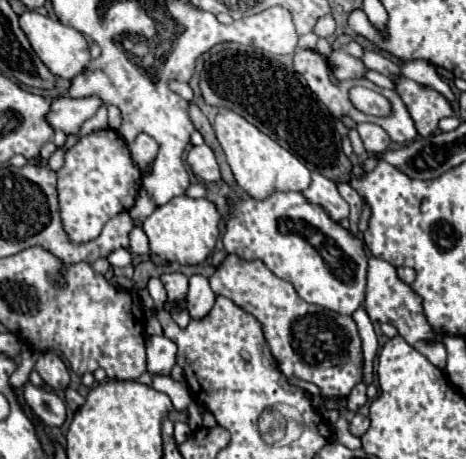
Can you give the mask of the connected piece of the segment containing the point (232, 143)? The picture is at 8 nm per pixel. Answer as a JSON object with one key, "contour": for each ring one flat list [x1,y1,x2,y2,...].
{"contour":[[224,109,214,119,214,131,218,143,222,145,228,165,234,173,234,179,240,189,244,189,250,197,262,199,268,197,274,189,278,191,304,191,310,185,310,171,308,167,294,157,290,151,280,147,268,135,264,135,258,127,248,123,242,115]]}

